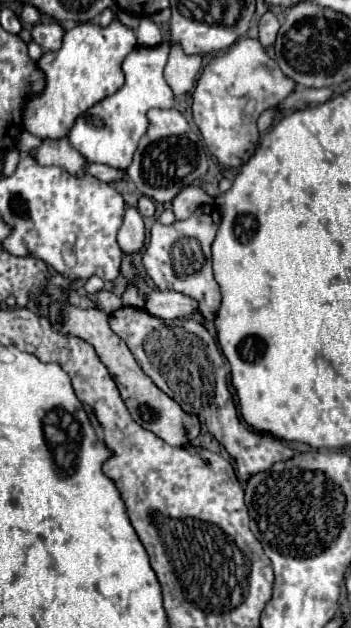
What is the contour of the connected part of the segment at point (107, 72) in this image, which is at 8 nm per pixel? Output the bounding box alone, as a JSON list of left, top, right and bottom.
[23,17,137,139]

